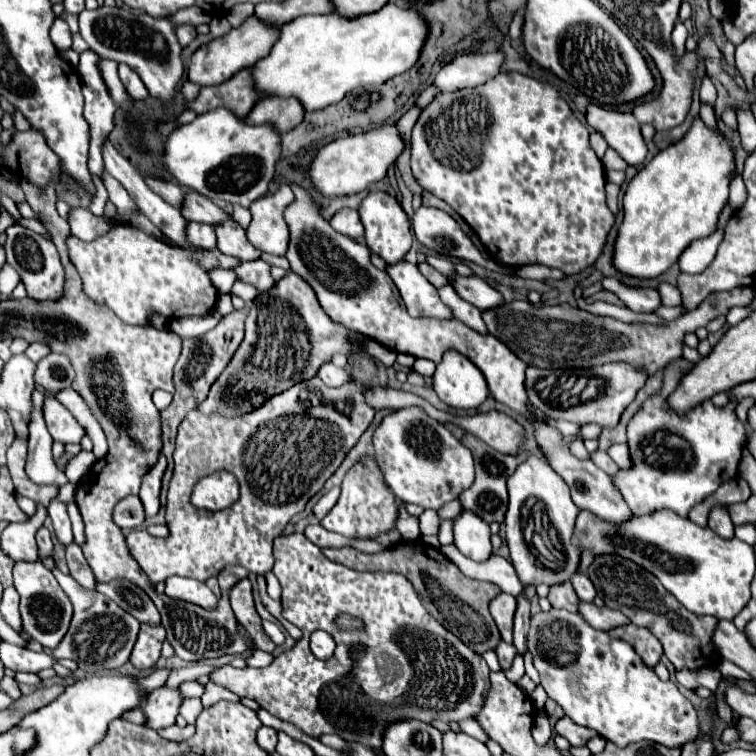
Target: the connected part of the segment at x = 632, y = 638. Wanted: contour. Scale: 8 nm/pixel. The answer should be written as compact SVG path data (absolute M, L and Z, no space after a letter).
M633 623L629 625L623 625L623 627L615 627L609 631L611 637L617 637L617 639L623 639L623 641L629 641L635 651L639 653L639 657L649 665L649 667L655 667L663 655L663 647L659 643L659 639L655 639L655 635L651 635L645 627L637 627Z

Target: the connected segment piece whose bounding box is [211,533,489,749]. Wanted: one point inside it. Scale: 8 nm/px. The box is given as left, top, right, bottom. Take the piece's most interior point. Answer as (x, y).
(402, 664)

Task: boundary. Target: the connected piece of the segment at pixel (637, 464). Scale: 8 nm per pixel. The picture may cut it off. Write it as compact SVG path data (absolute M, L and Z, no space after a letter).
M683 357L669 361L663 369L661 389L643 401L627 425L631 467L615 473L613 485L635 515L671 509L679 517L687 517L691 507L719 489L721 481L737 477L737 465L745 445L745 425L735 415L737 401L729 401L725 407L715 407L707 399L683 415L669 409L669 395L691 369L693 363Z

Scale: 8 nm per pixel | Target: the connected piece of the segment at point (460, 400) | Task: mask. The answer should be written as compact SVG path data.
M449 351L437 365L433 389L453 409L477 409L489 395L483 373L461 353Z

